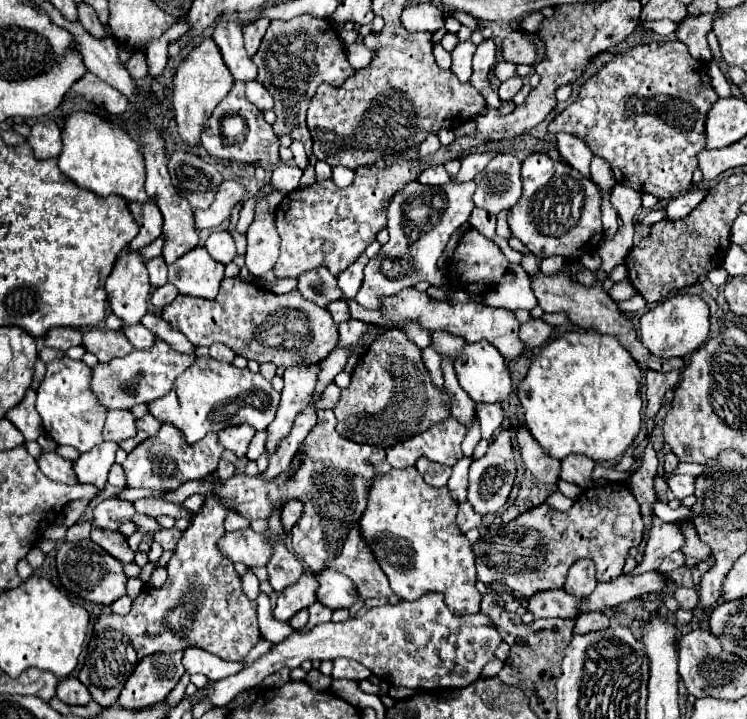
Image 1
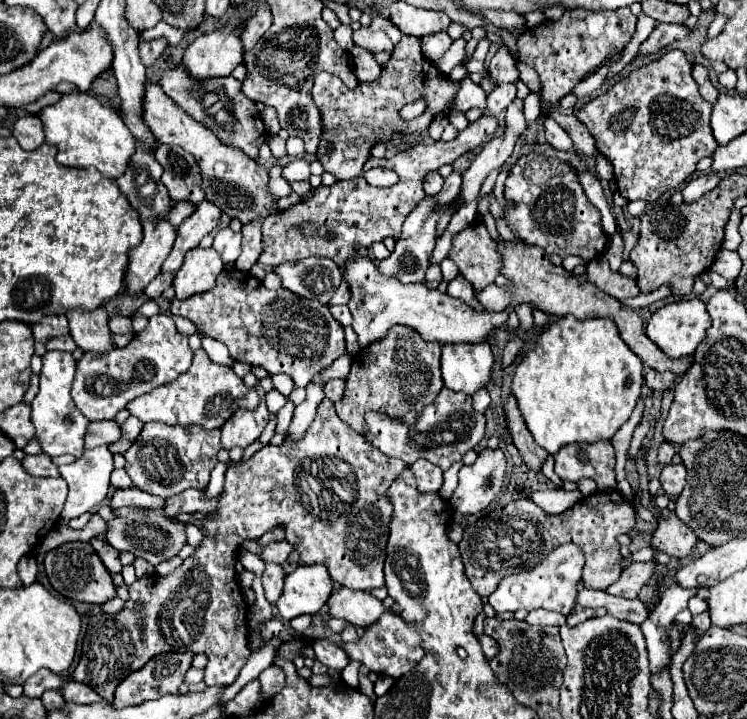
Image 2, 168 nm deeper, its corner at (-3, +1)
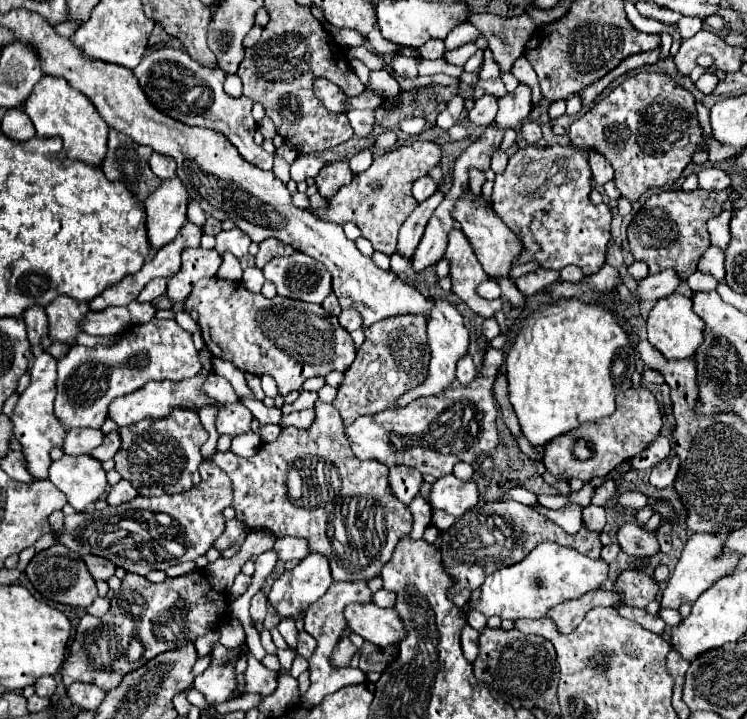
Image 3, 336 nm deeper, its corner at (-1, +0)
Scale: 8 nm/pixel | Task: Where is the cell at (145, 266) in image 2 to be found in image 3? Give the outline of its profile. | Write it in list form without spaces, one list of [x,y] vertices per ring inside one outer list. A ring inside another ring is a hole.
[[[179,176],[161,180],[161,184],[149,194],[145,200],[145,212],[147,236],[153,250],[165,246],[177,236],[181,226],[187,222],[187,204],[189,194]]]

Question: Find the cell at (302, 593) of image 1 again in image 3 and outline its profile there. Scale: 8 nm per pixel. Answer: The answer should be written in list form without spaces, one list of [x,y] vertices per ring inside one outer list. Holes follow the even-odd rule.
[[[311,552],[293,570],[283,572],[281,578],[275,580],[267,598],[281,618],[297,618],[327,592],[331,582],[329,560]]]

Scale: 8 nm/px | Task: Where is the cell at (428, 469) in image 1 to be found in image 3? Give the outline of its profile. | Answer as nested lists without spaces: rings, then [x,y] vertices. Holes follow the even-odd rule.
[[[409,466],[389,468],[389,488],[399,502],[409,504],[413,496],[419,492],[421,484],[423,484],[423,478],[415,468],[409,468]]]

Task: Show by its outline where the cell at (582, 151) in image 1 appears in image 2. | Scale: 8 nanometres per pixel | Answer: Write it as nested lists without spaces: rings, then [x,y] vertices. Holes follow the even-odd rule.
[[[547,117],[543,127],[545,127],[547,143],[551,143],[555,149],[561,149],[561,151],[573,151],[571,137],[567,135],[567,131],[563,131],[563,127],[559,127],[559,123],[555,119]]]

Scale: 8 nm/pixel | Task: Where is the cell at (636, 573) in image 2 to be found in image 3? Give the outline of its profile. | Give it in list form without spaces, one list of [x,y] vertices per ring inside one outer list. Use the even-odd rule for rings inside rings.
[[[604,590],[604,596],[600,592],[596,593],[597,591],[589,592],[581,600],[567,600],[565,604],[551,608],[545,616],[553,620],[559,634],[571,634],[581,624],[581,620],[585,618],[585,614],[593,608],[594,604],[607,607],[613,606],[619,600],[619,596],[613,594],[611,590]]]

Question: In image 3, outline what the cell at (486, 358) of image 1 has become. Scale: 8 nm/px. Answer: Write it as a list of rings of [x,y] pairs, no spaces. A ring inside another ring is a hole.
[[[433,296],[435,306],[429,312],[427,318],[427,338],[429,338],[429,350],[431,350],[431,364],[429,364],[429,374],[427,378],[413,390],[409,390],[405,396],[397,398],[395,408],[405,408],[407,404],[411,404],[413,400],[417,400],[419,396],[429,396],[429,394],[437,394],[443,392],[453,380],[455,380],[455,364],[457,360],[467,354],[467,346],[469,346],[469,332],[463,326],[463,318],[461,314],[455,310],[455,306],[443,298],[443,296]]]

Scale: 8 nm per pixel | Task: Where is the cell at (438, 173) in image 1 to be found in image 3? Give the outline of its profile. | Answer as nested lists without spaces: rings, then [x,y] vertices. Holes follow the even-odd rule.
[[[423,176],[423,178],[415,180],[411,192],[413,192],[413,198],[415,198],[417,202],[425,202],[429,196],[433,196],[435,190],[437,190],[437,184],[435,184],[429,176]]]

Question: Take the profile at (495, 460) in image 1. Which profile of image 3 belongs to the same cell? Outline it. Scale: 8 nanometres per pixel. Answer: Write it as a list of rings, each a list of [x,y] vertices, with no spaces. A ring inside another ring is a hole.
[[[453,474],[437,480],[431,484],[429,500],[433,510],[445,510],[447,514],[461,516],[469,508],[477,506],[479,502],[479,490],[475,480],[461,482]]]

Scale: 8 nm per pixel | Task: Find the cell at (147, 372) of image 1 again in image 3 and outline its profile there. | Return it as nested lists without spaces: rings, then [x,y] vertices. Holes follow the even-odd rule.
[[[153,318],[147,324],[127,328],[111,346],[71,346],[69,352],[57,360],[57,396],[53,410],[65,430],[99,428],[107,418],[107,406],[113,398],[135,392],[149,380],[181,382],[199,372],[199,352],[193,346],[191,334],[175,320]]]

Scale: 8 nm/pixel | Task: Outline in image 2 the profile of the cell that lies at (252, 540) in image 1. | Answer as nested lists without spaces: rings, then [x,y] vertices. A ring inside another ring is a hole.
[[[271,541],[267,545],[259,545],[259,549],[261,549],[261,559],[263,561],[285,563],[293,547],[287,541]]]

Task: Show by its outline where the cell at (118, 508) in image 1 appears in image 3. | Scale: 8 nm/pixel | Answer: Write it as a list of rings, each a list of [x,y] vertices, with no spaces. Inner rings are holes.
[[[121,480],[121,482],[117,482],[117,484],[111,488],[111,492],[109,492],[109,496],[107,496],[107,502],[109,502],[111,506],[117,506],[117,504],[123,504],[123,502],[129,502],[129,500],[135,498],[135,496],[137,496],[135,488],[133,488],[129,482]]]

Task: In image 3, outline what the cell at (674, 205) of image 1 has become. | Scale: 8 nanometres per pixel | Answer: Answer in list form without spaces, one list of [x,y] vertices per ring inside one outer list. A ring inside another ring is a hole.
[[[705,168],[699,170],[699,188],[703,190],[725,190],[731,186],[731,178],[721,168]]]

